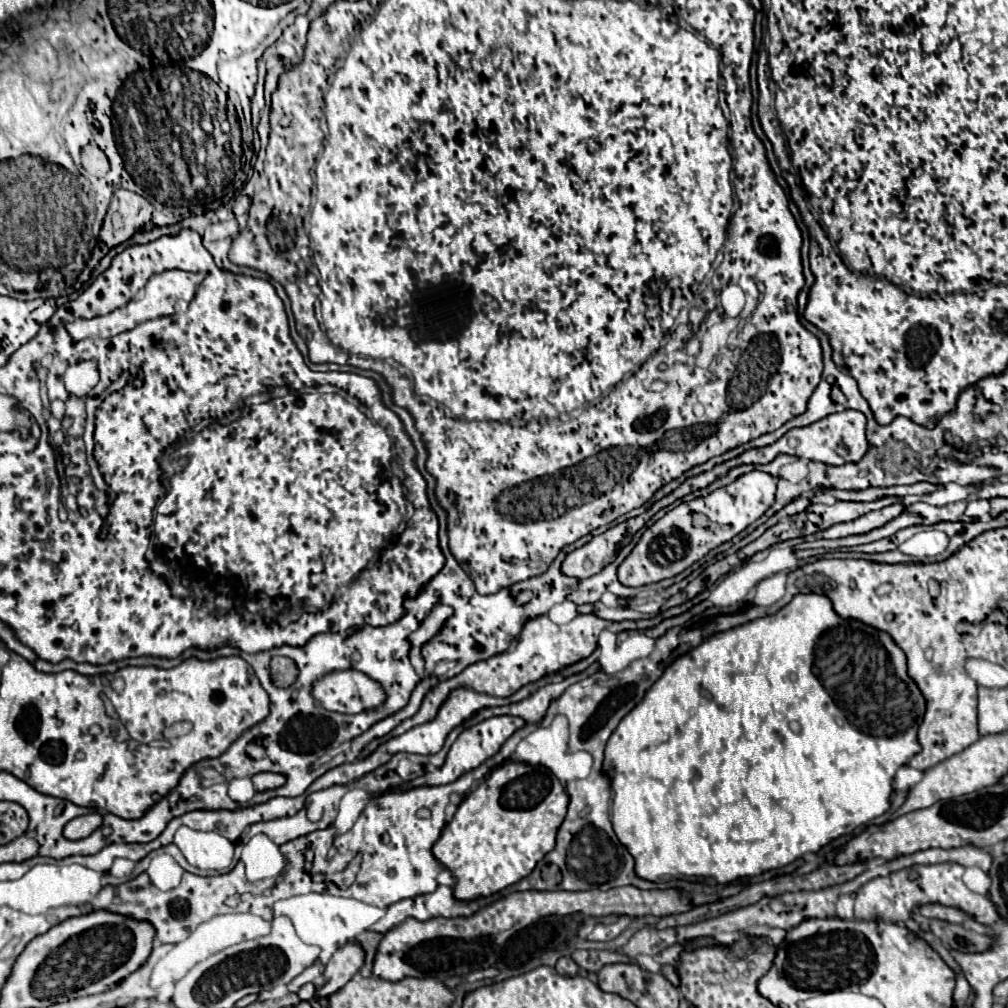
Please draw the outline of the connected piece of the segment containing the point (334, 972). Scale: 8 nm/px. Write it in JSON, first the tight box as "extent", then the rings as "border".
{"extent":[315,943,363,999],"border":[[[347,943],[335,951],[323,971],[323,981],[315,987],[315,999],[327,999],[337,993],[363,965],[363,949],[355,943]]]}

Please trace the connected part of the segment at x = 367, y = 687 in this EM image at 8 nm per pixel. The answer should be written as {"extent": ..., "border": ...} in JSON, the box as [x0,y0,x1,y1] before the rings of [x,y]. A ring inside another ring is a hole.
{"extent":[311,669,387,715],"border":[[[357,669],[331,671],[323,675],[313,683],[311,695],[323,709],[345,715],[379,709],[387,699],[383,685]]]}

